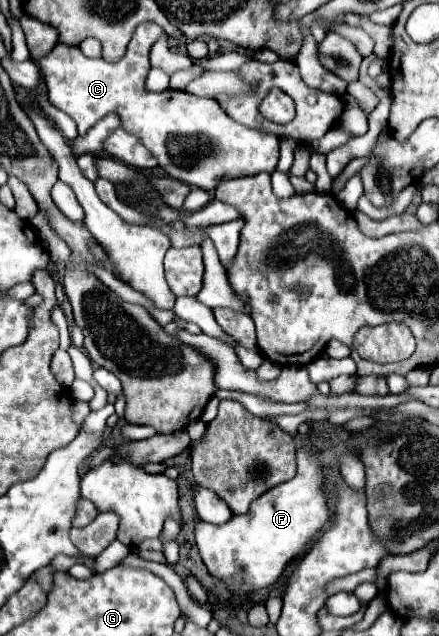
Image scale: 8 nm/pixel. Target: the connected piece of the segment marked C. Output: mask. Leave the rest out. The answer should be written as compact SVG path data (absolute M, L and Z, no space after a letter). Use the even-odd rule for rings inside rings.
M144 22L136 28L128 50L122 60L118 62L106 62L102 58L88 58L82 54L78 46L68 44L56 44L54 50L44 56L38 64L42 70L42 78L48 88L48 100L58 110L66 112L78 126L78 134L86 134L88 128L92 128L104 114L116 112L122 118L122 128L140 136L142 144L156 156L158 166L168 172L168 176L188 184L198 186L206 192L212 192L222 180L232 180L240 176L254 176L260 172L274 172L280 156L280 138L270 132L262 132L258 128L248 128L236 120L232 120L228 114L222 112L216 100L212 98L198 98L182 90L164 90L158 94L146 92L144 80L150 70L150 48L152 44L162 38L164 30L154 22Z

